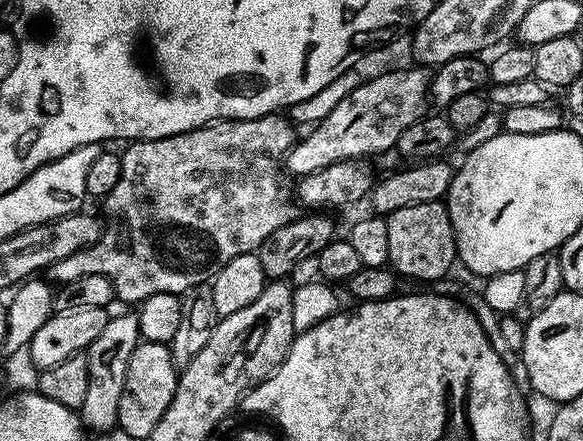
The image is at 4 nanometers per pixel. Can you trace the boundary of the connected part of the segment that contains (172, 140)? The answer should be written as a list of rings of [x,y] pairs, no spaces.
[[[274,114],[251,118],[250,120],[215,120],[211,124],[205,124],[202,128],[192,128],[191,131],[183,134],[175,134],[167,138],[155,138],[154,140],[132,141],[126,147],[129,149],[120,153],[121,177],[115,186],[115,190],[111,190],[111,194],[107,194],[103,198],[103,204],[113,208],[114,214],[117,215],[117,240],[113,236],[106,235],[93,247],[71,254],[67,259],[60,260],[58,264],[52,264],[47,270],[48,279],[66,284],[75,278],[83,278],[87,274],[103,274],[113,282],[116,299],[118,301],[126,300],[127,303],[133,304],[132,306],[140,305],[142,300],[151,298],[151,294],[167,294],[168,292],[184,294],[188,288],[200,288],[206,282],[212,281],[217,272],[223,270],[223,266],[227,266],[227,262],[231,262],[231,258],[235,258],[239,254],[256,252],[257,247],[267,238],[267,234],[271,234],[279,226],[297,219],[299,208],[291,199],[290,189],[288,192],[287,189],[281,188],[283,161],[285,155],[289,153],[289,149],[295,143],[293,131],[295,131],[294,125],[284,115]]]

